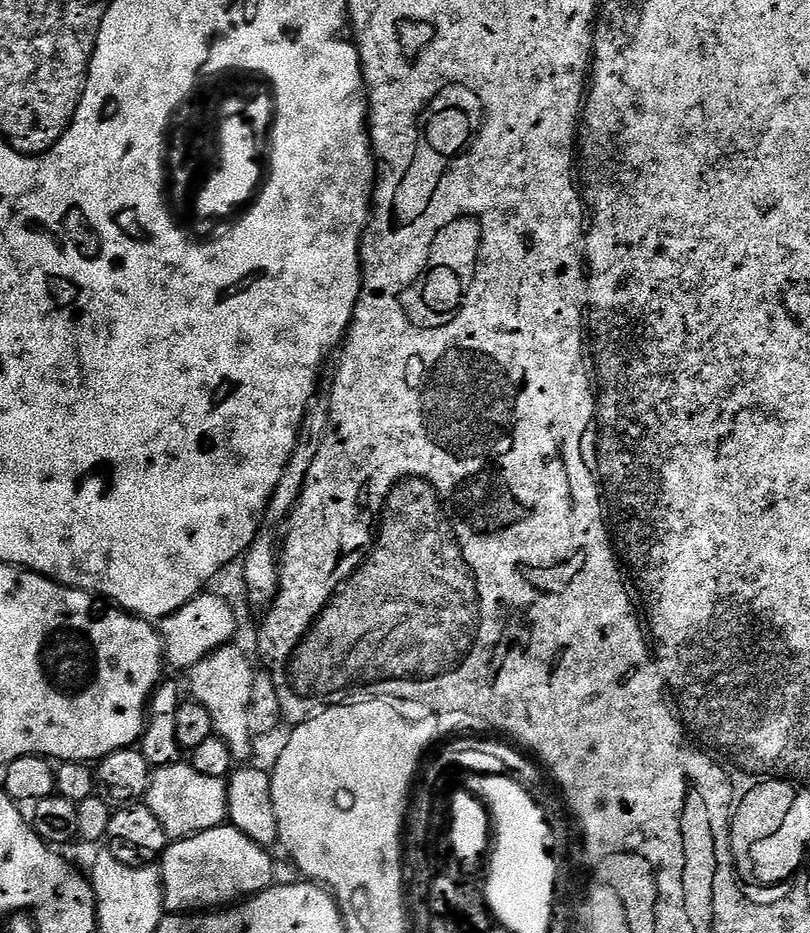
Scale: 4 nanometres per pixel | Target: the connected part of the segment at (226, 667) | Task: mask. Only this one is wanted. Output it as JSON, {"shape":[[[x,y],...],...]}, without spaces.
{"shape":[[[234,644],[217,649],[190,670],[193,699],[203,705],[211,716],[215,735],[220,736],[242,764],[249,763],[254,753],[252,736],[252,696],[254,694],[254,670],[247,656]]]}

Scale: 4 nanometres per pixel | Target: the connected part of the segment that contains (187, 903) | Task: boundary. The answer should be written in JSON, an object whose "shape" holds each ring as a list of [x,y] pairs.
{"shape":[[[231,826],[211,828],[188,836],[185,840],[169,843],[162,853],[164,861],[159,861],[158,864],[160,878],[164,881],[165,909],[172,914],[196,914],[201,910],[219,910],[271,888],[274,877],[272,860],[268,857],[268,852],[269,849],[265,845],[246,838],[246,834]]]}

